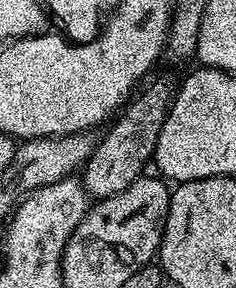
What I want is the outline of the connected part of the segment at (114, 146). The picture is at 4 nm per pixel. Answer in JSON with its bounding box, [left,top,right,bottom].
[82,78,177,199]

